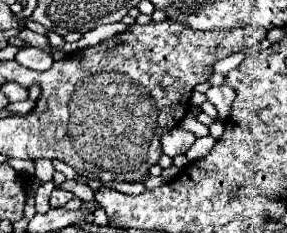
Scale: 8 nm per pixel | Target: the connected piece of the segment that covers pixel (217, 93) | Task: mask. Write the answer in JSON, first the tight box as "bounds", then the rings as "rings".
{"bounds":[205,86,235,120],"rings":[[[211,86],[211,88],[205,92],[205,96],[207,96],[207,100],[217,108],[221,120],[229,118],[231,104],[233,104],[233,100],[235,100],[235,90],[233,90],[233,88],[229,88],[229,86]]]}

